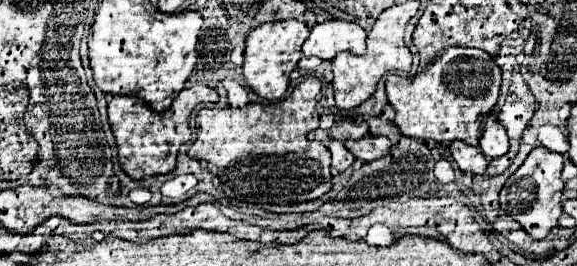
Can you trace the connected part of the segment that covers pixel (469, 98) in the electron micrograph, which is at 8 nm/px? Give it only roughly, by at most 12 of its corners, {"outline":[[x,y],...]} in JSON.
{"outline":[[448,47],[386,77],[402,135],[478,145],[502,69]]}

